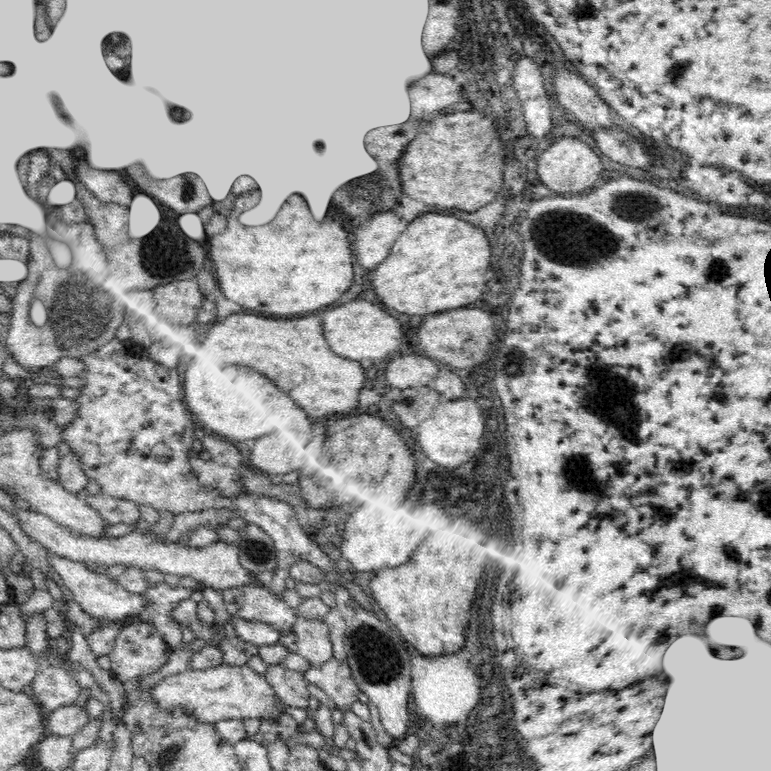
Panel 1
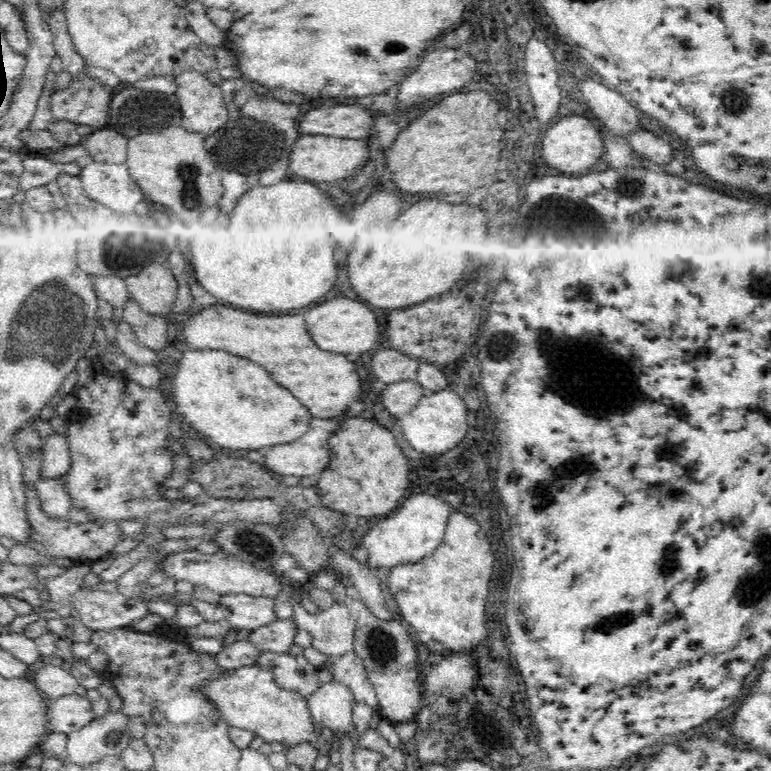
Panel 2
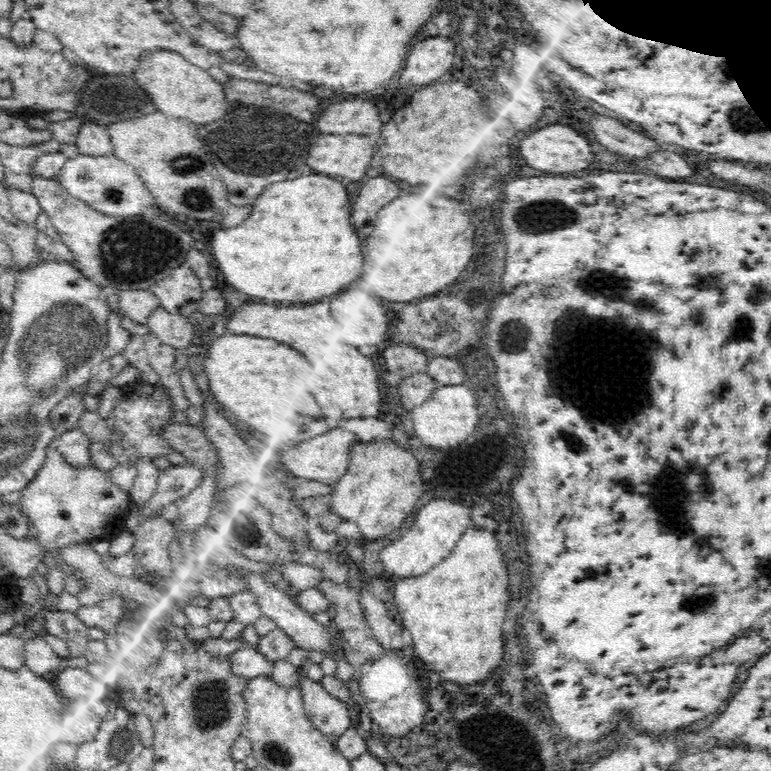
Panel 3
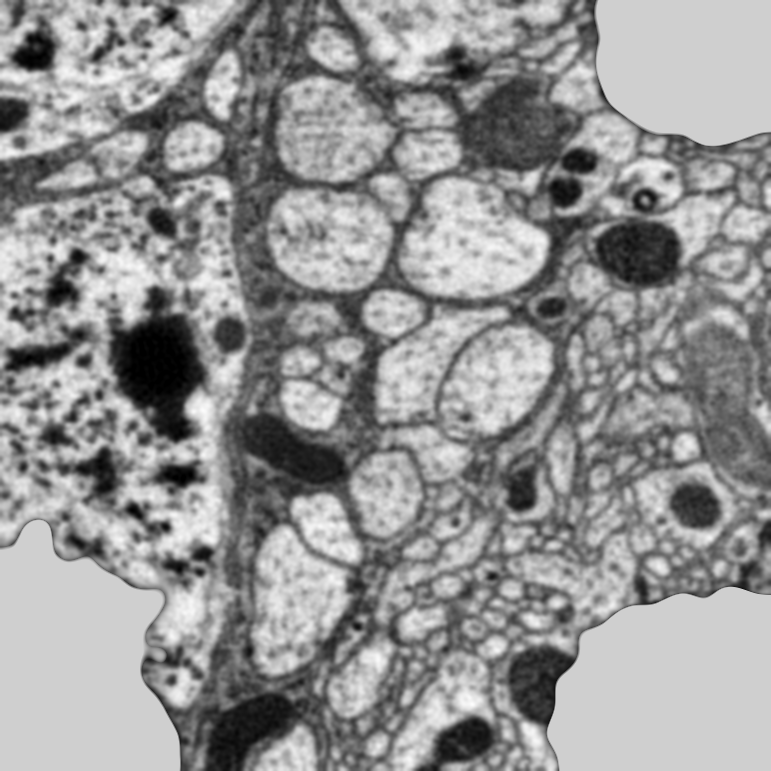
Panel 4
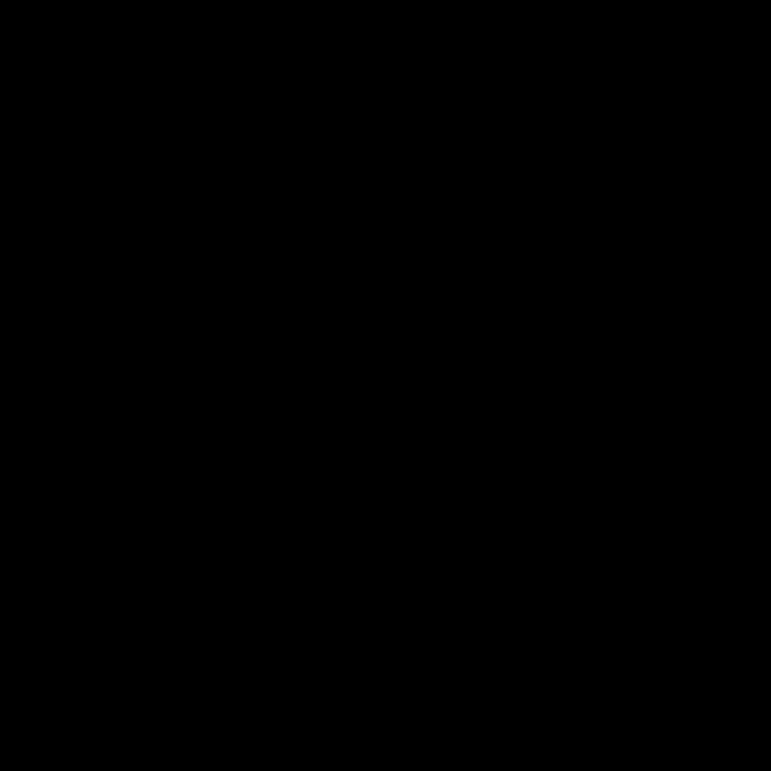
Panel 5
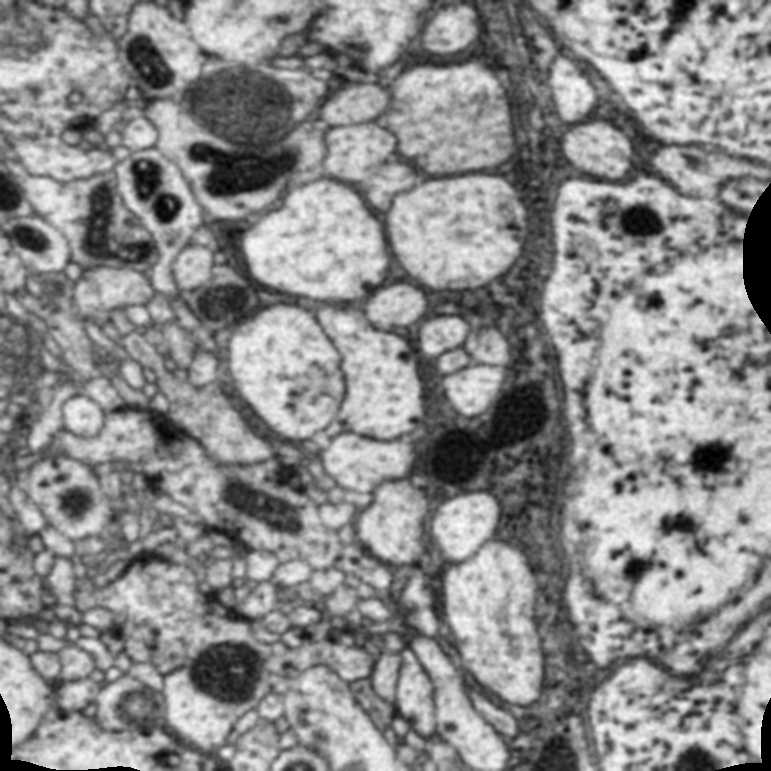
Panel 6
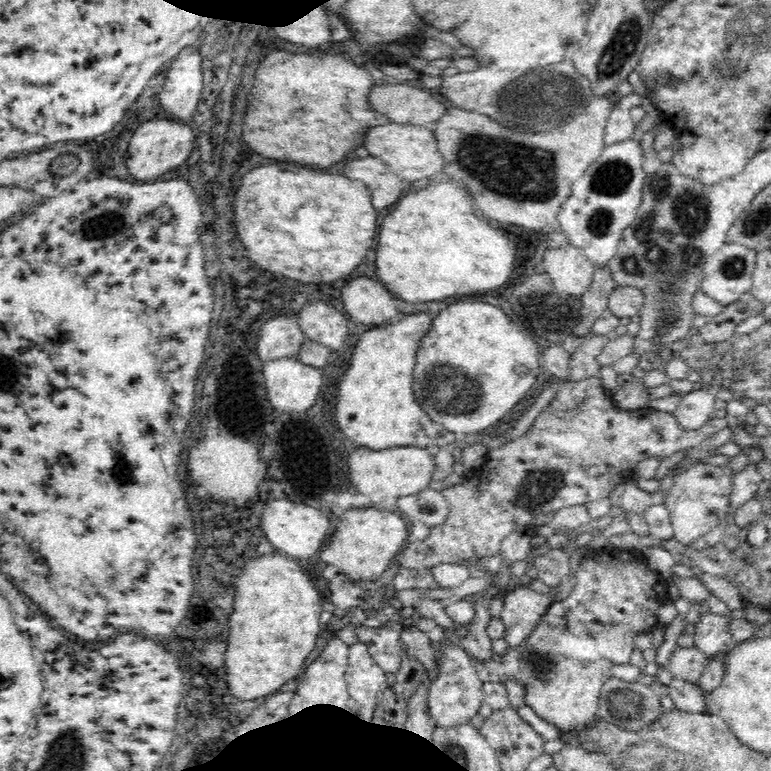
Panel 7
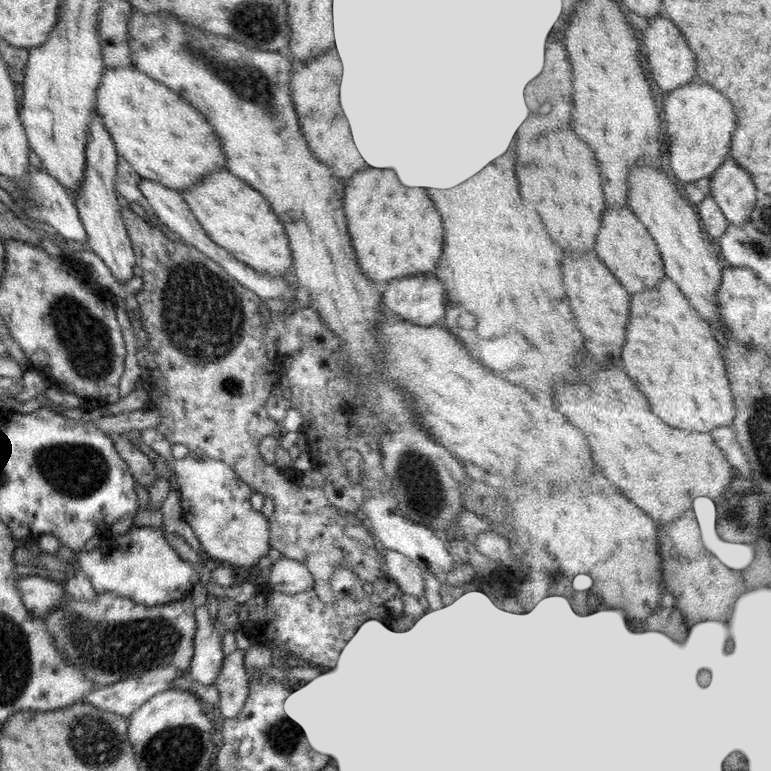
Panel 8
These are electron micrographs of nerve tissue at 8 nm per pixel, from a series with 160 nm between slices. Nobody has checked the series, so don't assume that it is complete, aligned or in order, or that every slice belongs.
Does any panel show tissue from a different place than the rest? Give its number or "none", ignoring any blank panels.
8

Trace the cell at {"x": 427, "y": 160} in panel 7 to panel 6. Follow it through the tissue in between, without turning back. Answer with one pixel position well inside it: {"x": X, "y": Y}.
{"x": 354, "y": 152}

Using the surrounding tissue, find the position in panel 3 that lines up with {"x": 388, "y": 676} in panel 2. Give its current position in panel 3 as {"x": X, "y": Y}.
{"x": 381, "y": 691}

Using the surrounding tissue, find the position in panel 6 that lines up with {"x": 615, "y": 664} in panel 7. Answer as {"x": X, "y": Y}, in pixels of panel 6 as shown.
{"x": 151, "y": 661}

